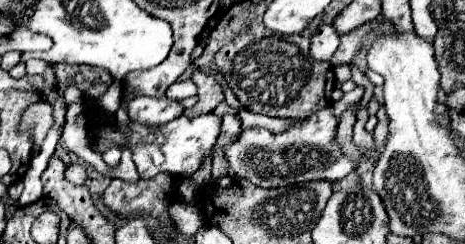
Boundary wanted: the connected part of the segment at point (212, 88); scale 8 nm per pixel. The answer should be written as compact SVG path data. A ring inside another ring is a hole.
M193 70L191 80L199 86L199 92L197 92L199 102L193 108L187 108L183 114L185 116L197 116L197 114L203 114L203 112L213 112L215 106L223 100L221 84L211 74L205 74L201 70Z

